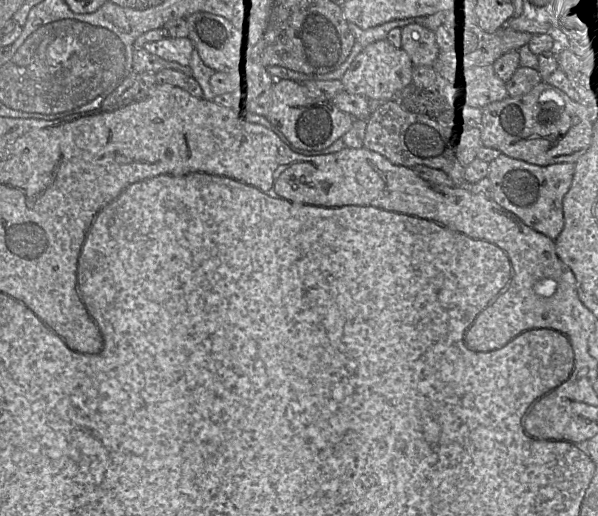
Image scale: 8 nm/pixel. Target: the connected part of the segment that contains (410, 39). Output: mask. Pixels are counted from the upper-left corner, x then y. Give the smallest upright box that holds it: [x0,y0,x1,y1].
[400,21,439,68]

